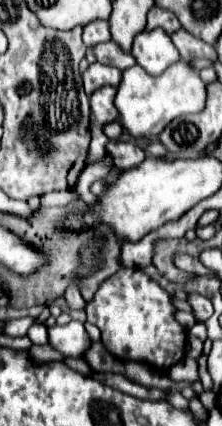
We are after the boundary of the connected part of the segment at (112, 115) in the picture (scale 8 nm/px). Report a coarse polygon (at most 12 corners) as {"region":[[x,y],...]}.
{"region":[[103,86],[91,94],[91,112],[99,126],[117,120],[117,88]]}

